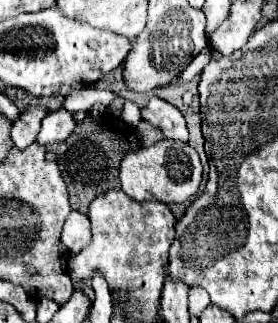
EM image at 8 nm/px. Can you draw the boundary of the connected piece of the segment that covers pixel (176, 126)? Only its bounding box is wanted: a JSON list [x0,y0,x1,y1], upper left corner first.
[141,96,187,142]

